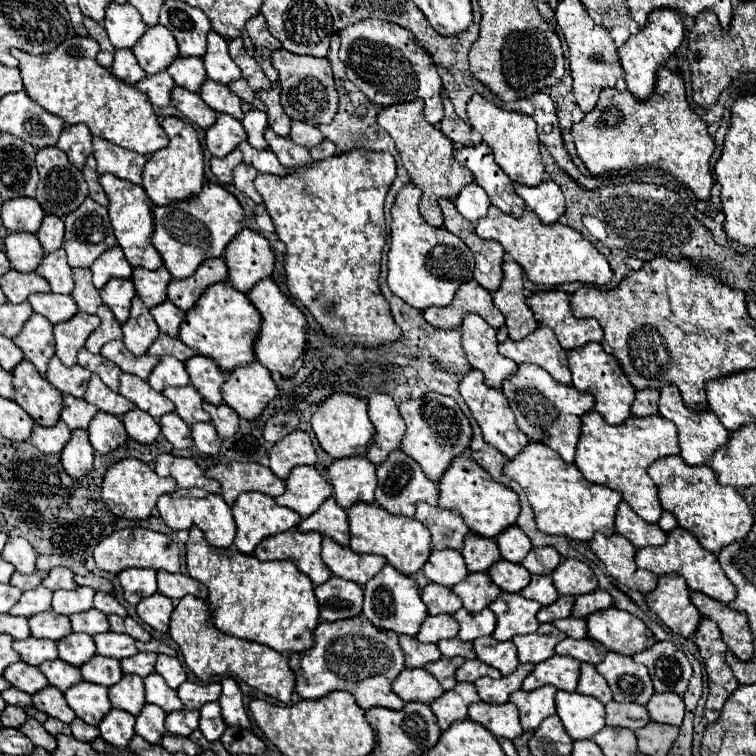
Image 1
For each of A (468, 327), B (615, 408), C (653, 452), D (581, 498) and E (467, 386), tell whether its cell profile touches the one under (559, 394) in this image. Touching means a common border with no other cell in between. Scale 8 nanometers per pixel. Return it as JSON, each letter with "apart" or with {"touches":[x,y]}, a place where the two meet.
{"A":{"touches":[508,377]},"B":{"touches":[585,391]},"C":{"touches":[580,434]},"D":{"touches":[553,450]},"E":{"touches":[514,415]}}

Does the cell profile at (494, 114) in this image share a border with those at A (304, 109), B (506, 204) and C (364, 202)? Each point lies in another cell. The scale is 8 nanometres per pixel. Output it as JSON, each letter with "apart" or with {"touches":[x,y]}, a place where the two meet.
{"A":"apart","B":{"touches":[498,163]},"C":"apart"}

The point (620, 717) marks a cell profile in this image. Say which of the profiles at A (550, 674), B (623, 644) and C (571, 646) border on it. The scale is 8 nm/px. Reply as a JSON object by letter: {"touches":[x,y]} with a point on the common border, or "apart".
{"A":"apart","B":"apart","C":"apart"}

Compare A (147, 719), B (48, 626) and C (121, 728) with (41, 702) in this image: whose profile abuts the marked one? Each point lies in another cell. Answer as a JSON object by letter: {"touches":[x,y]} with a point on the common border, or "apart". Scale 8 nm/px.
{"A":"apart","B":"apart","C":"apart"}

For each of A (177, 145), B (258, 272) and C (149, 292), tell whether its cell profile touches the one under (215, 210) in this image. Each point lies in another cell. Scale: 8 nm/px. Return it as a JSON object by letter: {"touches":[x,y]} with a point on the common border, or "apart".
{"A":{"touches":[181,200]},"B":{"touches":[230,241]},"C":{"touches":[168,271]}}

